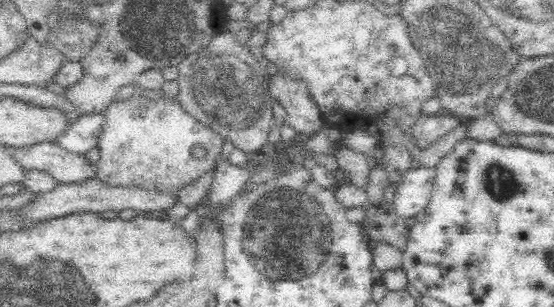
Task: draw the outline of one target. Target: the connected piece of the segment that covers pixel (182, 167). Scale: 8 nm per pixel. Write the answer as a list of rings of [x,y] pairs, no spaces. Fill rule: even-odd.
[[[135,93],[129,99],[113,100],[104,111],[104,126],[97,142],[100,158],[96,178],[106,184],[178,191],[214,169],[226,142],[210,127],[188,115],[172,97],[148,99]],[[194,146],[204,149],[202,160],[192,156]]]

